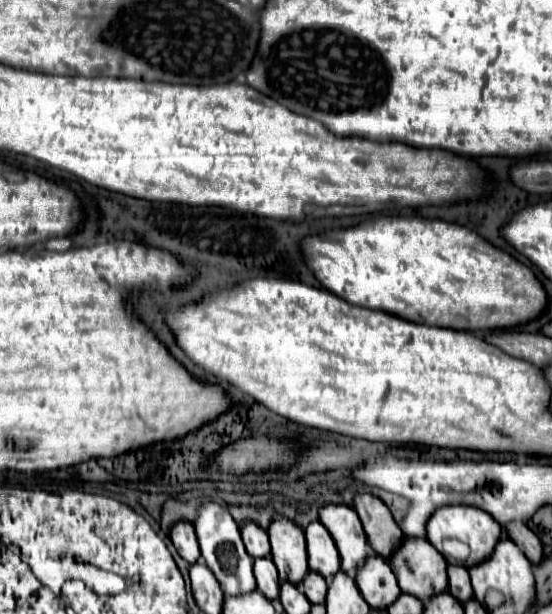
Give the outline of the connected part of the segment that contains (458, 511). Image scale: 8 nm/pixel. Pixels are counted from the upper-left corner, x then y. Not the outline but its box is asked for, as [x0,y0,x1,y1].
[427,506,503,568]

